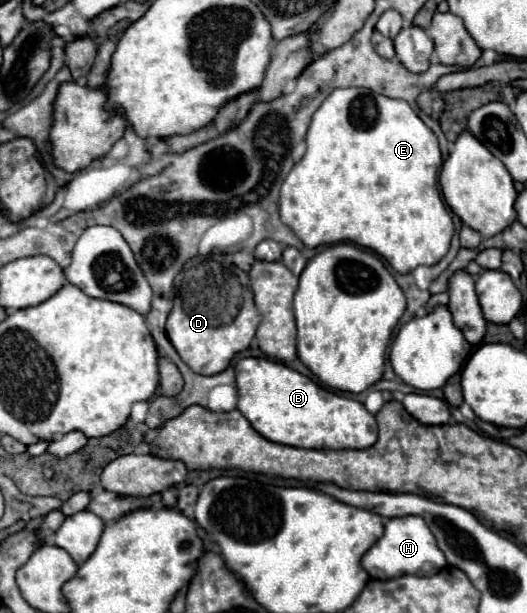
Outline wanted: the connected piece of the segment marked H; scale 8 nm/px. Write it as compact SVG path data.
M405 515L405 517L389 519L389 523L385 523L383 537L377 539L377 543L363 555L361 565L371 579L389 581L403 575L431 577L447 565L447 559L445 555L441 555L441 549L437 547L437 541L429 531L427 523L417 515Z

